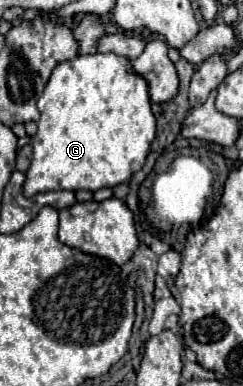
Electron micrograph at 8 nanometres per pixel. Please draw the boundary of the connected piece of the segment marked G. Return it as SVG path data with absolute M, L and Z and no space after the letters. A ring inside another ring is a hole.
M116 53L78 55L54 67L42 97L38 99L40 121L38 133L32 139L34 155L26 171L24 195L34 197L44 191L98 191L102 187L116 187L130 181L130 177L144 165L150 143L156 135L156 119L150 109L148 83L132 71L130 59Z

